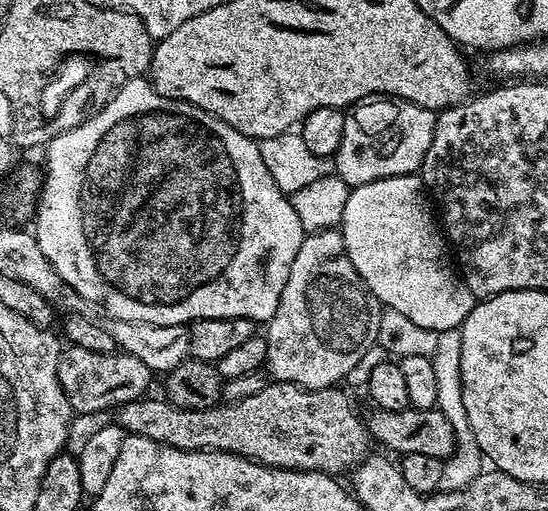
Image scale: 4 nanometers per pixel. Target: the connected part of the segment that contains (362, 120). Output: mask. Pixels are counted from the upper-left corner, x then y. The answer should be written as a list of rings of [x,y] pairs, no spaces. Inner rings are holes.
[[[370,95],[350,104],[344,111],[344,137],[340,137],[340,149],[332,156],[337,178],[353,189],[377,179],[415,174],[428,153],[428,145],[432,145],[435,118],[435,112],[394,95]]]

